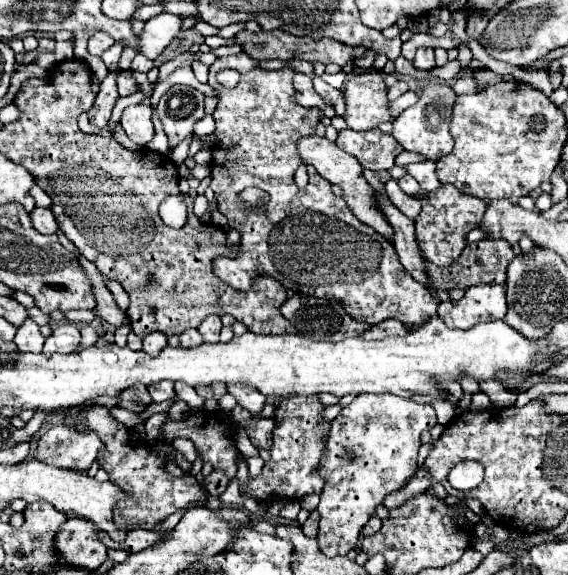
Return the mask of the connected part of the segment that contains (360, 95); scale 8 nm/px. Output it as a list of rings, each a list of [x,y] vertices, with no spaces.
[[[362,72],[350,78],[344,86],[346,114],[344,122],[352,130],[370,130],[392,120],[388,112],[386,84],[380,72]]]

